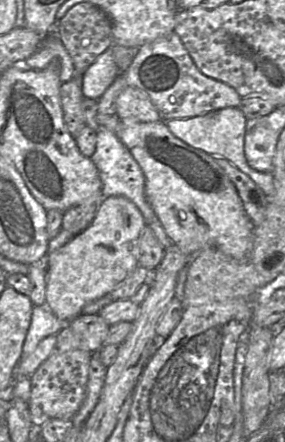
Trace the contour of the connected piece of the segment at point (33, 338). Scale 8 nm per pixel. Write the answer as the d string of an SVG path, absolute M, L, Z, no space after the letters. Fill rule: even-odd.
M45 305L34 306L31 323L23 344L21 360L47 336L57 335L69 322L58 319Z

